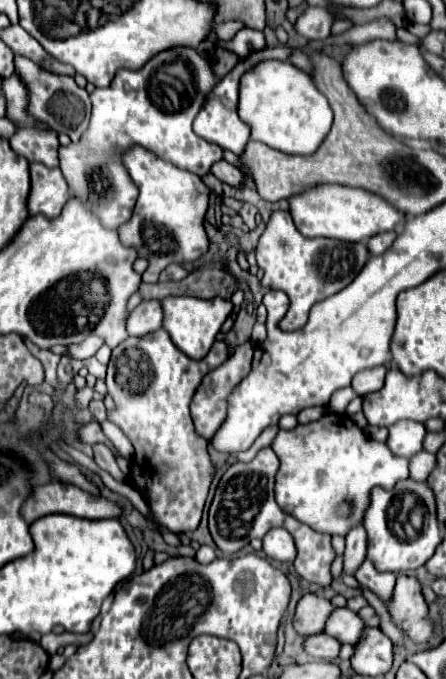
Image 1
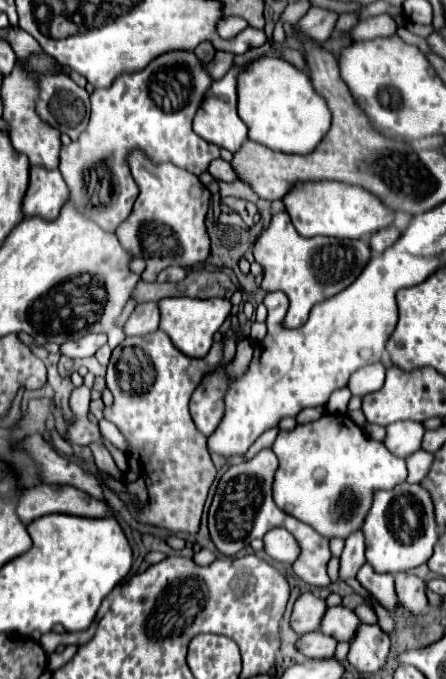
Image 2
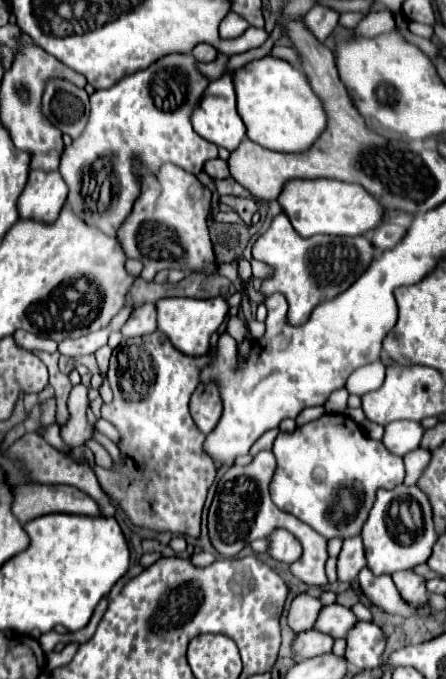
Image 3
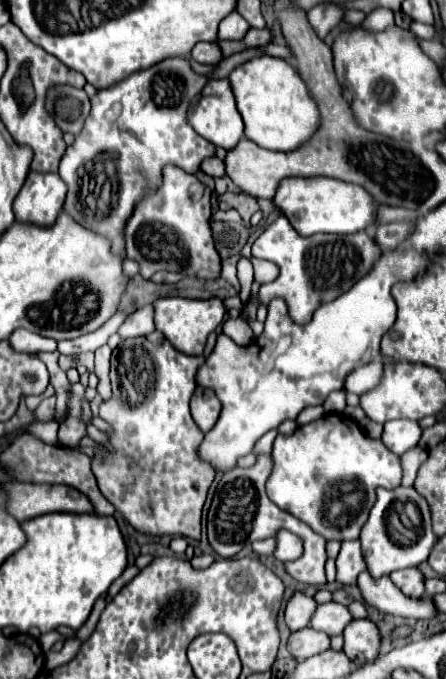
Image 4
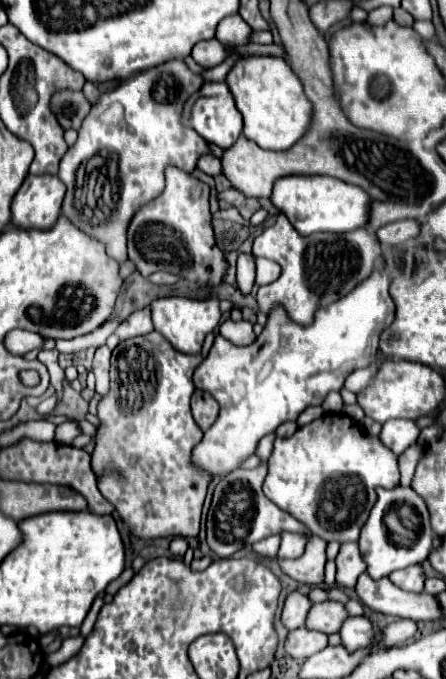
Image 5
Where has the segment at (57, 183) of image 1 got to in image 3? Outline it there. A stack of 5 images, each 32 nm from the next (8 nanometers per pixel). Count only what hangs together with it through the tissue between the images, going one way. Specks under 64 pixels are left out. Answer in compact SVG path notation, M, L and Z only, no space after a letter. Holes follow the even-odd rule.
M30 170L28 184L24 186L24 194L18 200L18 216L22 220L40 220L52 224L68 196L66 182L60 172L42 172Z

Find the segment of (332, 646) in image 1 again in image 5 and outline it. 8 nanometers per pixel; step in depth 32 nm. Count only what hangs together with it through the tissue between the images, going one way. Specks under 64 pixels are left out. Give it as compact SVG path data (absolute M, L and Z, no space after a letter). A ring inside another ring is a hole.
M296 628L290 630L284 642L284 650L296 658L296 660L304 660L310 658L312 654L320 652L324 646L328 644L328 636L316 630L308 630L308 628Z

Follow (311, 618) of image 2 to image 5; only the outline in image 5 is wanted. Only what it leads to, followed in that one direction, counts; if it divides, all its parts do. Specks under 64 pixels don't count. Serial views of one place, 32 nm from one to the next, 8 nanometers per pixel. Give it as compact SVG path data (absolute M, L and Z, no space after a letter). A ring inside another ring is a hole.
M290 592L284 600L284 608L282 608L282 624L288 628L288 630L294 630L294 628L300 628L304 626L304 618L310 610L312 602L308 600L308 596L300 594L300 592Z

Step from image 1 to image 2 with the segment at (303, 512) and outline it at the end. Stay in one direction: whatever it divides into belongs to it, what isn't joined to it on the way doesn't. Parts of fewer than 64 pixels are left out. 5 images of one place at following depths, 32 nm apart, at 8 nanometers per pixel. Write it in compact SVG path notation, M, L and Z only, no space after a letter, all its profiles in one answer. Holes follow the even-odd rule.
M324 414L320 420L296 426L290 432L280 430L272 450L280 462L272 484L272 498L276 506L328 538L348 538L352 532L360 530L366 520L368 508L372 506L374 490L394 488L396 484L402 484L408 474L406 460L394 456L382 442L368 438L348 414Z

